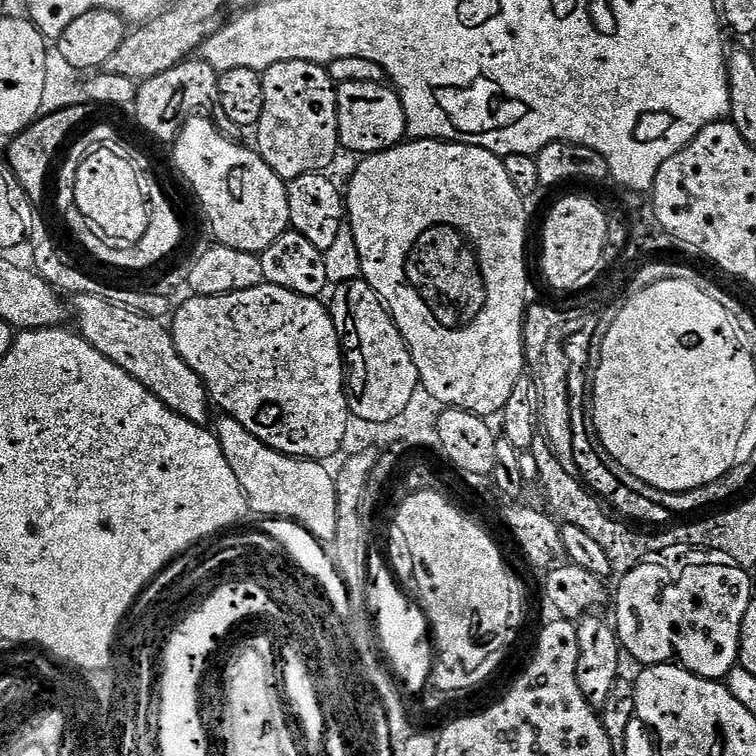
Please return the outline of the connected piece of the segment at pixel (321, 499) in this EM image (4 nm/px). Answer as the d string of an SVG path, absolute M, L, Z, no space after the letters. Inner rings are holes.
M221 415L220 421L214 425L216 441L222 446L222 454L226 462L230 462L230 470L234 470L234 478L238 478L238 486L242 486L247 507L252 508L260 518L275 518L280 522L301 524L314 539L321 542L332 542L336 539L336 482L331 471L327 472L323 463L315 460L301 460L298 456L287 456L270 446L266 446L250 430L246 430L239 422L229 416Z

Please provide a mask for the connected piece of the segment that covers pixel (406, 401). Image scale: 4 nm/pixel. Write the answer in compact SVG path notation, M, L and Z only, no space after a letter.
M363 278L335 285L331 296L332 321L344 354L349 413L370 426L390 423L410 405L414 390L421 385L418 366L414 366L414 358L392 321L388 305Z

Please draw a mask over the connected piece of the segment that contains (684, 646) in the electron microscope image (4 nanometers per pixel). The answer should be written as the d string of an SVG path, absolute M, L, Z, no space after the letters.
M641 562L637 568L634 570L630 570L626 575L619 577L618 583L620 585L617 586L616 592L614 588L614 604L616 600L616 616L614 615L614 627L616 629L616 637L620 639L621 649L625 653L628 652L633 656L634 659L637 660L637 665L647 666L649 664L678 664L681 668L685 668L686 671L692 672L696 676L701 676L702 678L706 678L707 680L715 680L717 682L723 681L725 678L732 673L733 668L737 667L738 661L740 659L740 635L742 634L742 618L746 618L746 610L750 606L750 602L754 599L754 592L752 592L752 580L747 571L745 569L731 563L731 562L720 562L724 564L652 564L656 562Z

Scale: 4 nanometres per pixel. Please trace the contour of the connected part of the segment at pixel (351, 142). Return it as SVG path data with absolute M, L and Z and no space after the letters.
M346 82L336 85L336 109L340 147L345 153L360 152L361 157L372 156L376 152L385 152L387 148L395 148L409 135L406 110L402 110L396 89L387 83Z

